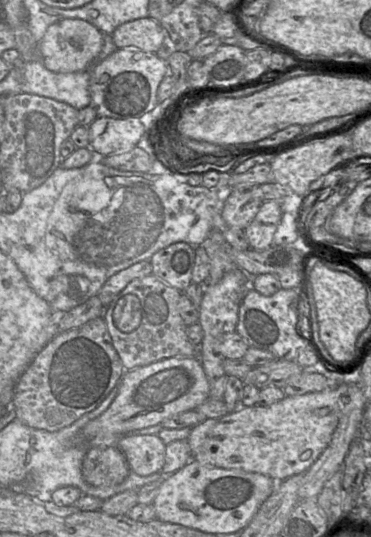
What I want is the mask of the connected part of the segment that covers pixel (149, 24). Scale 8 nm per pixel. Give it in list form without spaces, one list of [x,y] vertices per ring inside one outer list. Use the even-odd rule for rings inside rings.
[[[149,16],[121,24],[111,36],[118,49],[139,48],[149,53],[157,53],[166,42],[166,31]]]

